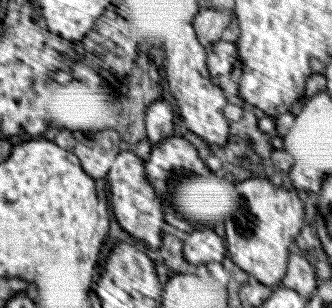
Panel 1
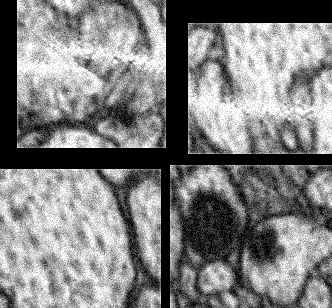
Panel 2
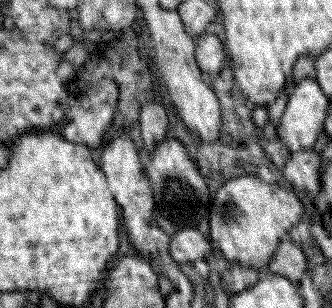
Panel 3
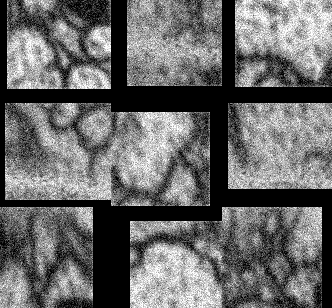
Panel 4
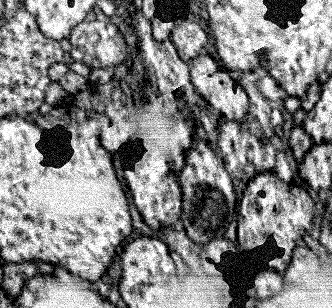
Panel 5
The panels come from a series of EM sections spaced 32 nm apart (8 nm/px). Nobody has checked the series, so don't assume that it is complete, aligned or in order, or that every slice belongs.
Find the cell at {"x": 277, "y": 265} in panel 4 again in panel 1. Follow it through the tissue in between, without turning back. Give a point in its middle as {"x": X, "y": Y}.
{"x": 283, "y": 160}

